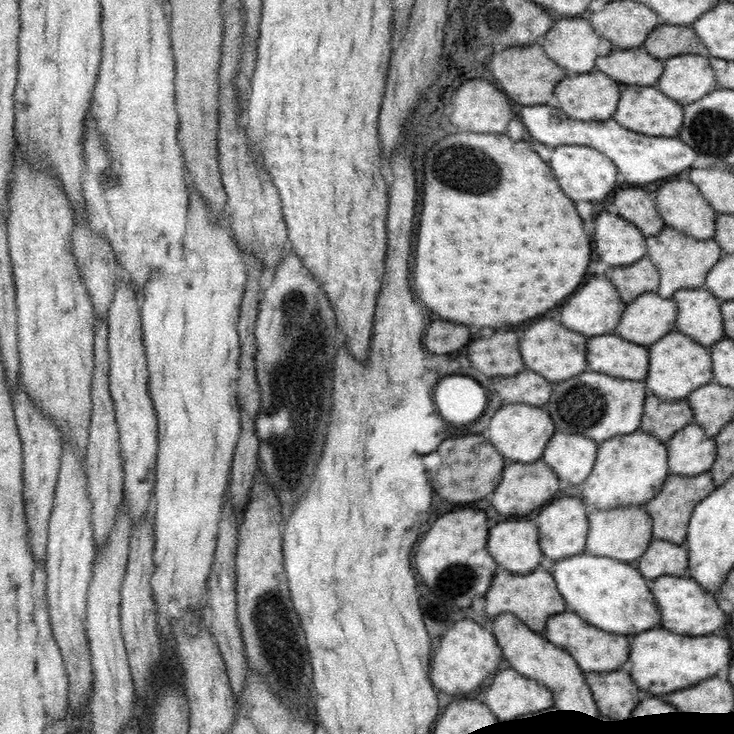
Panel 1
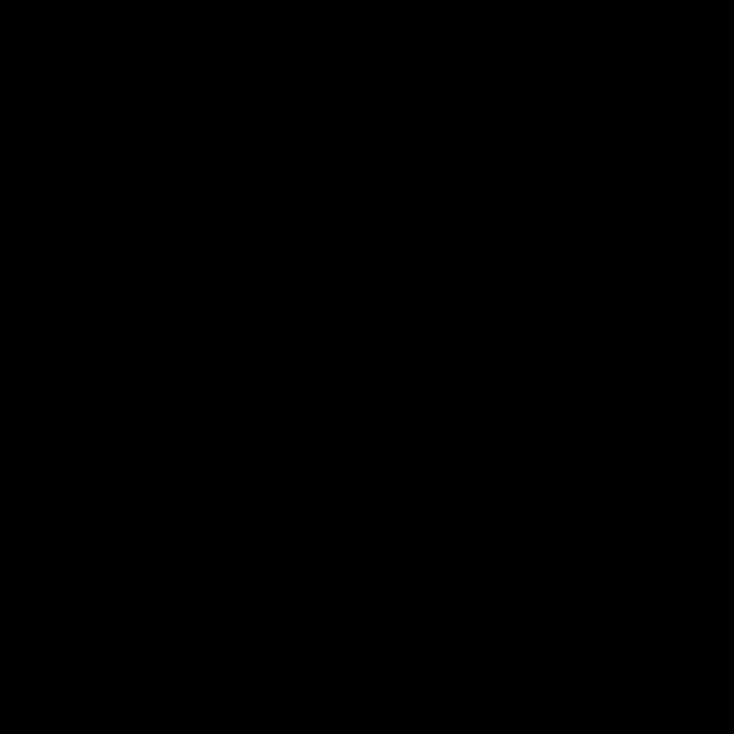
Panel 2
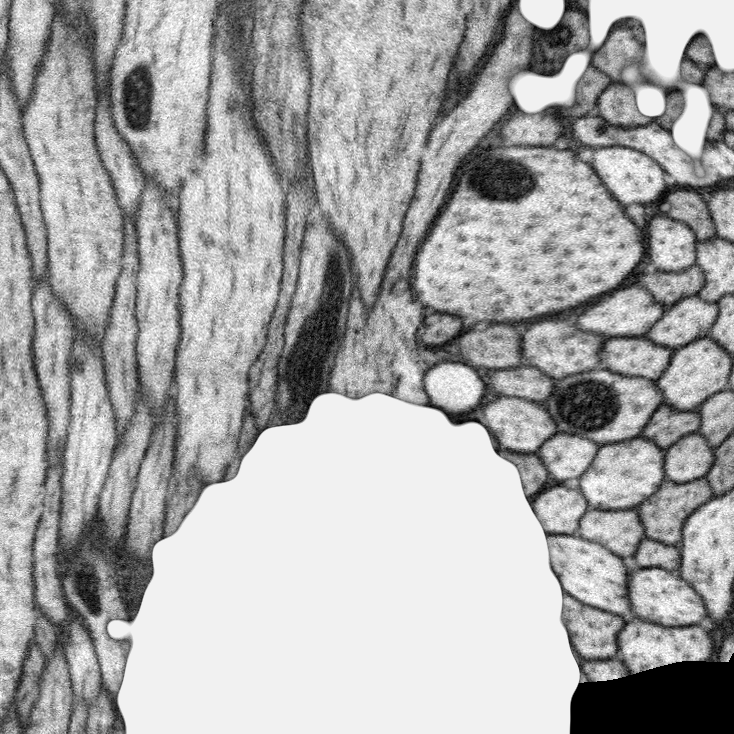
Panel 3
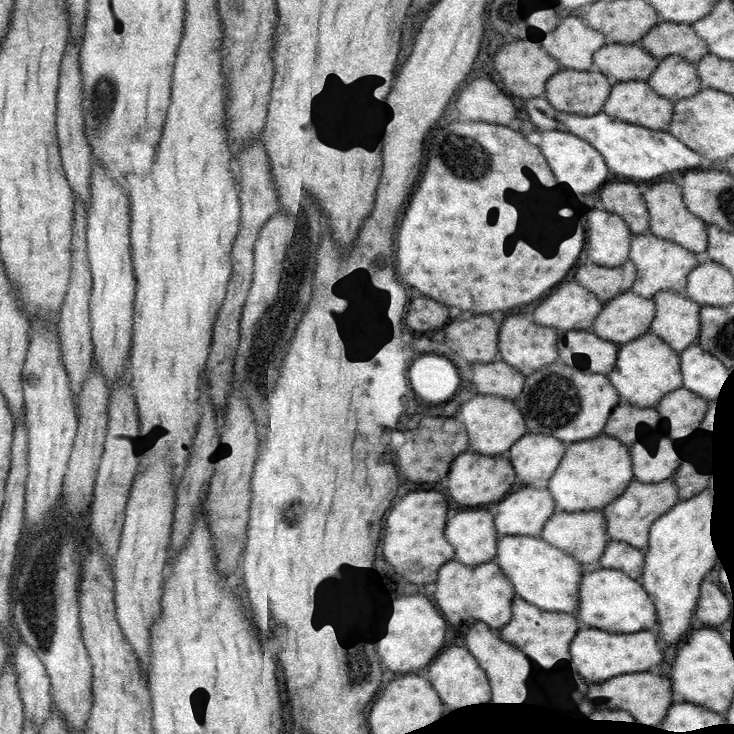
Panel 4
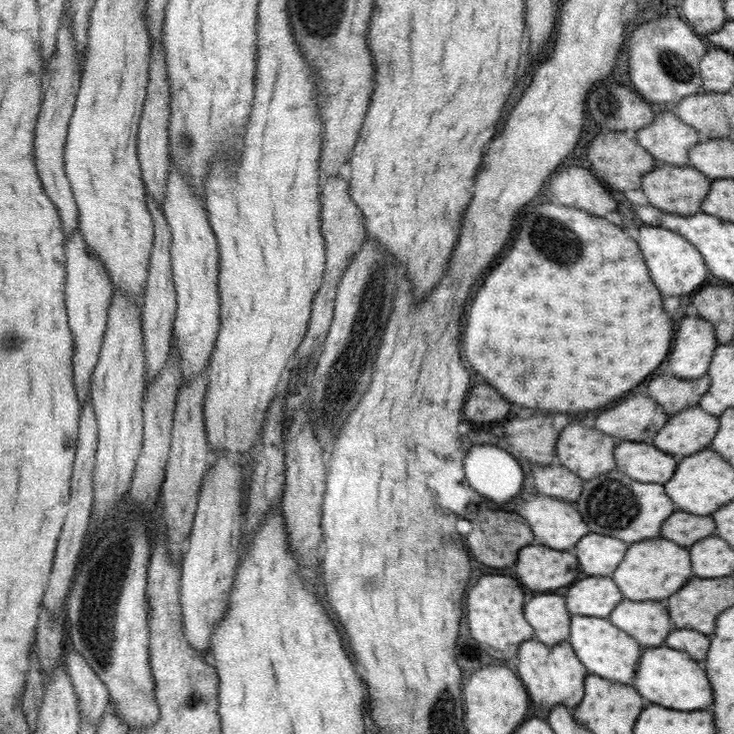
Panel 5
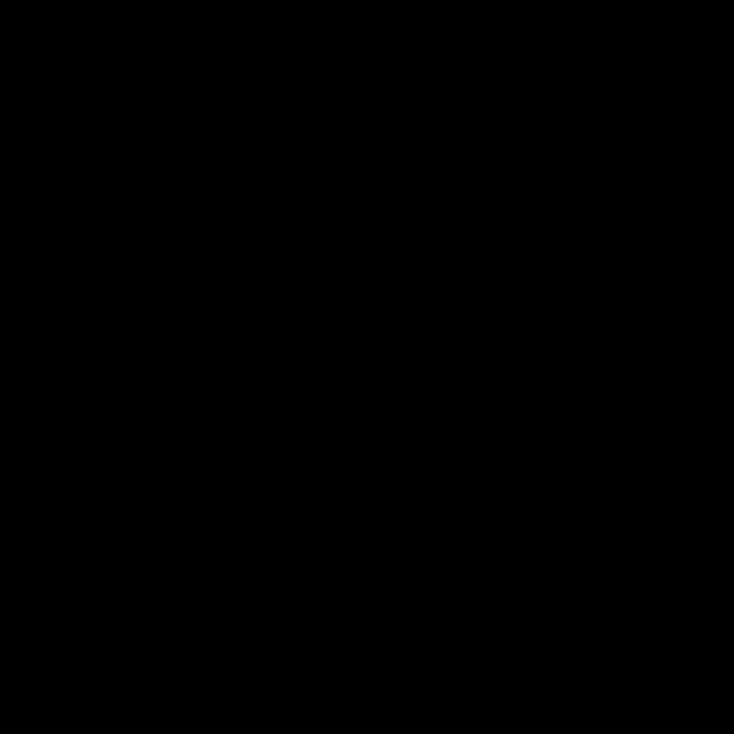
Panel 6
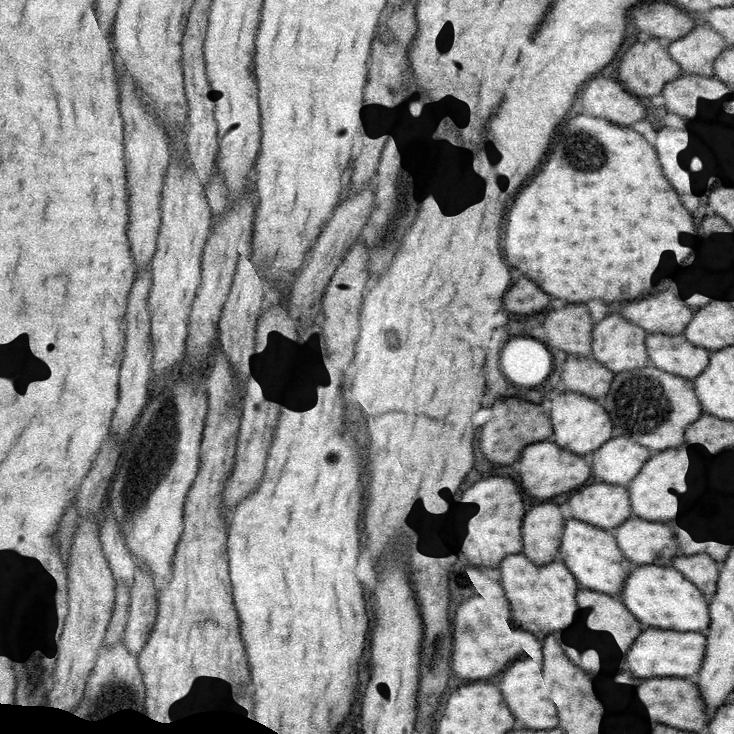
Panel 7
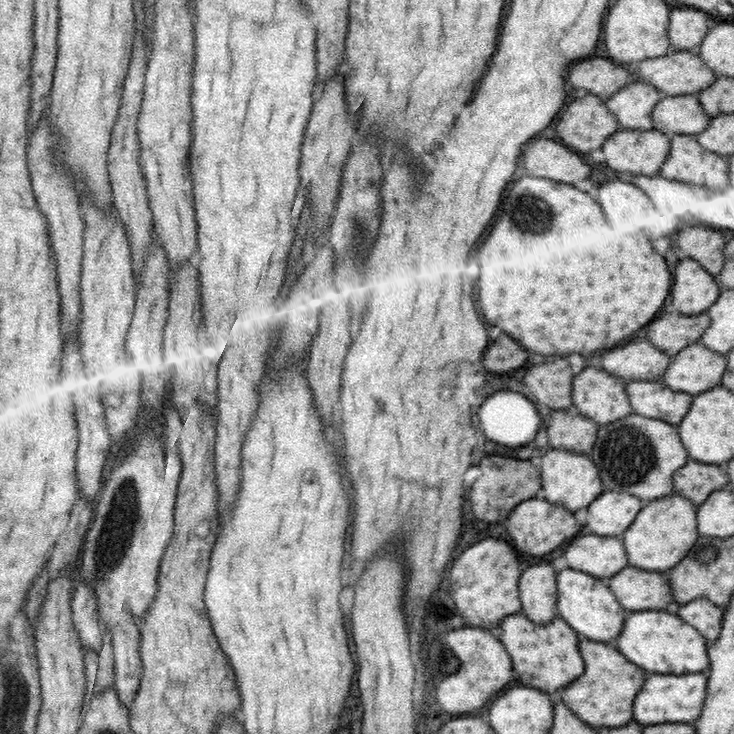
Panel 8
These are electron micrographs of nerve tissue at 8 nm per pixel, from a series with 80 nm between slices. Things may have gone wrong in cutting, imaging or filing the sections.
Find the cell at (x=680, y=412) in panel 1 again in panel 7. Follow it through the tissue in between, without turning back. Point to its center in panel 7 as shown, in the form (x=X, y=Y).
(x=707, y=435)

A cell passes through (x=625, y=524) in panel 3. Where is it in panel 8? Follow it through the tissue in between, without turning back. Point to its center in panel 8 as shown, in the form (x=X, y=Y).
(x=635, y=588)

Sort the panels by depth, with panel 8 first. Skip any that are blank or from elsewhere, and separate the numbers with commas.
8, 7, 5, 4, 3, 1

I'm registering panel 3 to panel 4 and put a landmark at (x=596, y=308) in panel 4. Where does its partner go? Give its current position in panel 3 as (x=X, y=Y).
(x=655, y=314)

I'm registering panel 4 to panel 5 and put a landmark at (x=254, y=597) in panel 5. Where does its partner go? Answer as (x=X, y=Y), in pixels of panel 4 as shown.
(x=182, y=571)

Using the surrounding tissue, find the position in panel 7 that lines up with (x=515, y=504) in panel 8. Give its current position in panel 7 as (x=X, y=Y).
(x=524, y=447)

